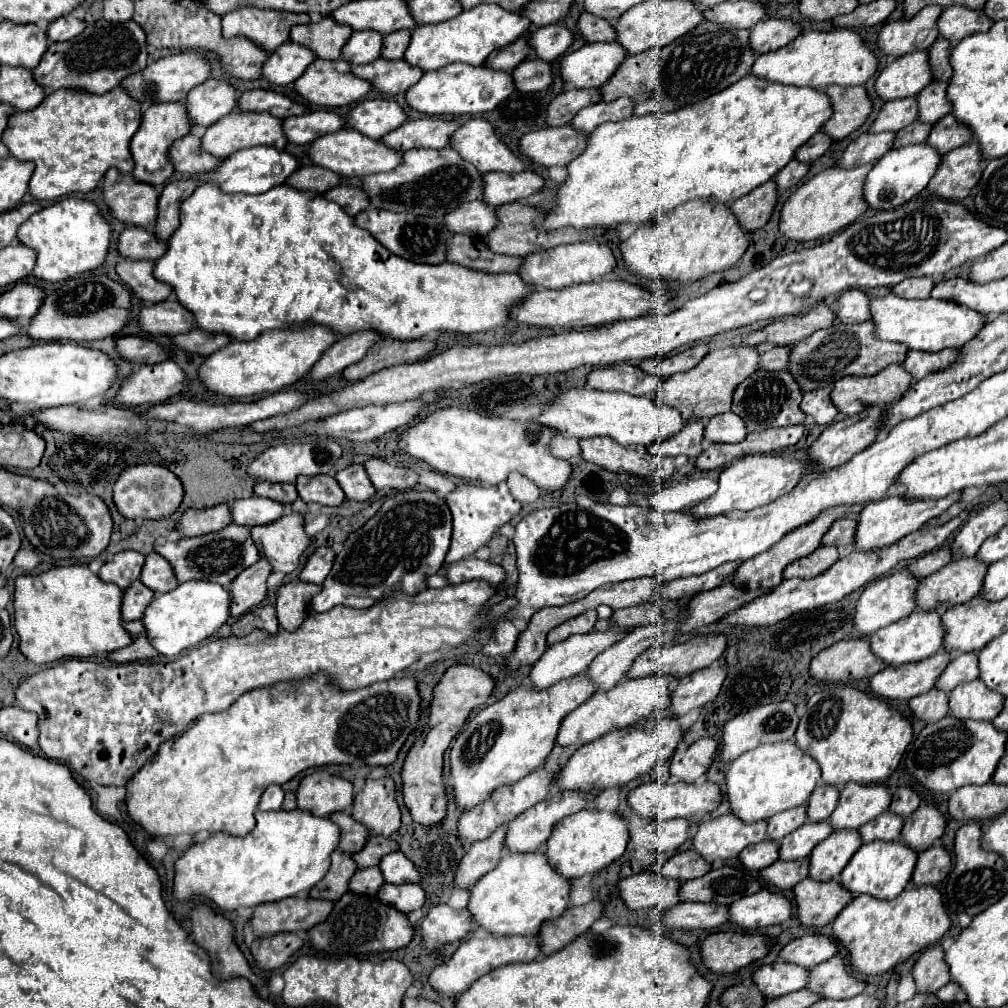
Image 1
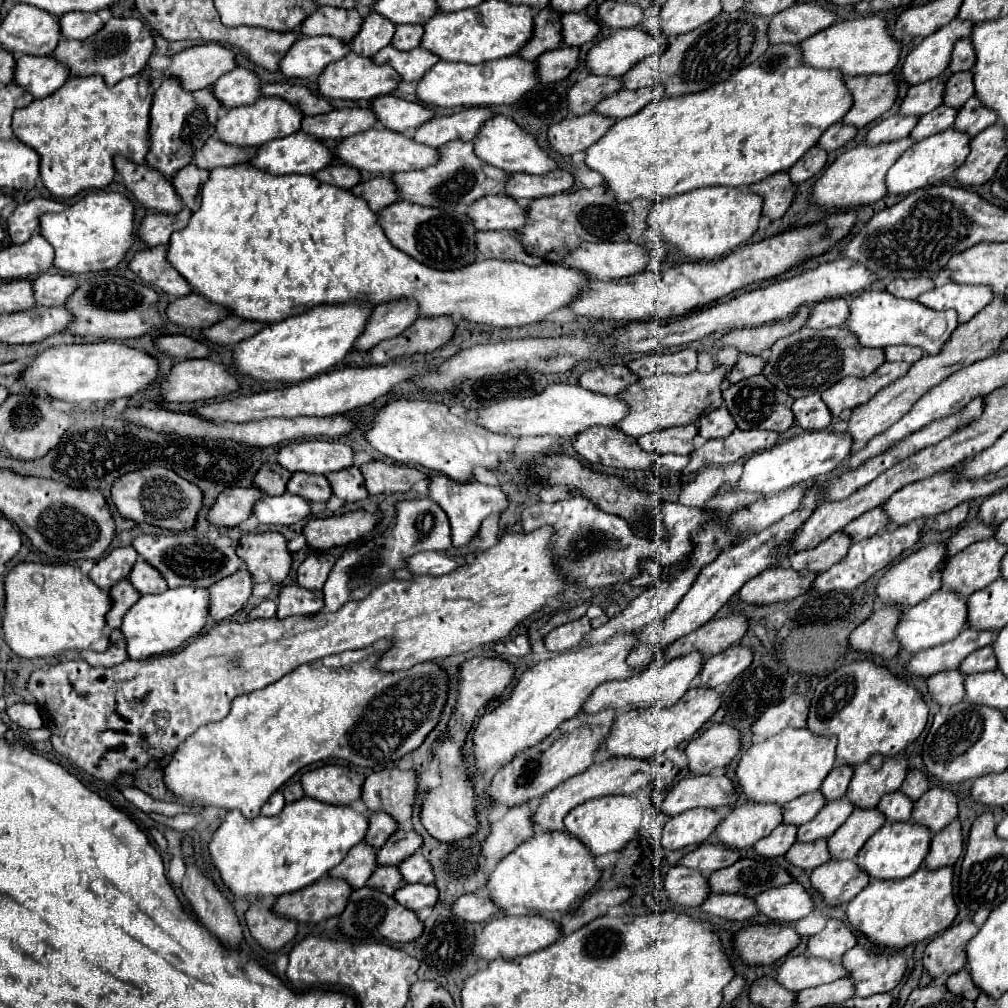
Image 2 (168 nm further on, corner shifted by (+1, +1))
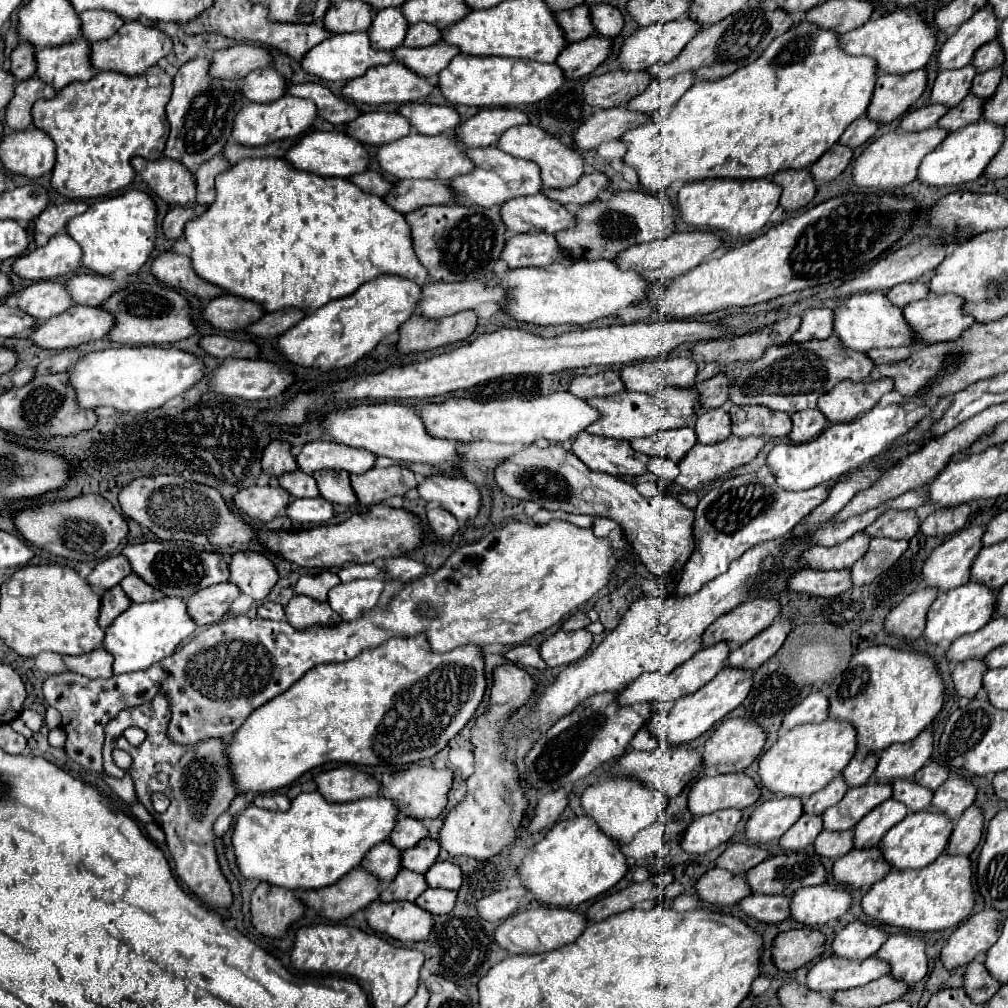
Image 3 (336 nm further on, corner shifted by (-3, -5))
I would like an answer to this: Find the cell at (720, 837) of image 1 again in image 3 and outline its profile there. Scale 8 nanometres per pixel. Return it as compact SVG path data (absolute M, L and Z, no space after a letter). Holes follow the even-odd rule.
M773 797L761 803L745 823L745 839L753 845L765 845L779 839L803 815L803 801Z

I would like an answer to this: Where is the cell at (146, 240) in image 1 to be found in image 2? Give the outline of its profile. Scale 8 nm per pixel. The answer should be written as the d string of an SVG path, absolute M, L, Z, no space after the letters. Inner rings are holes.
M185 209L185 211L177 213L177 215L165 215L165 213L149 211L145 215L145 219L143 219L143 223L141 223L139 237L145 243L149 243L151 247L165 245L165 243L169 243L173 231L179 231L189 223L191 215L193 215L191 209Z

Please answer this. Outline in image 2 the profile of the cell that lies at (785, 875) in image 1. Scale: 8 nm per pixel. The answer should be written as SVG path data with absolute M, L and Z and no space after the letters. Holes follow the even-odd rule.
M827 839L823 841L809 841L809 843L803 843L803 841L797 841L789 851L787 851L787 861L797 865L797 867L803 867L807 871L827 863L831 859L829 855L829 847L827 847Z

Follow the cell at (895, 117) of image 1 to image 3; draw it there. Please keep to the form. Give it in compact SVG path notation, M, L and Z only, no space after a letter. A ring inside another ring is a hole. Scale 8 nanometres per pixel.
M965 65L955 71L941 71L933 83L929 103L955 107L969 93L973 77L975 77L975 69L971 65Z

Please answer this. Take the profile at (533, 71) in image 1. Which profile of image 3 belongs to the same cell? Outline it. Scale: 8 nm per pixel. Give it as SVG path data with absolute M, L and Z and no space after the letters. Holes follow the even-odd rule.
M591 35L579 43L567 45L559 53L555 63L563 69L567 79L581 79L593 73L607 59L609 51L611 51L611 39Z

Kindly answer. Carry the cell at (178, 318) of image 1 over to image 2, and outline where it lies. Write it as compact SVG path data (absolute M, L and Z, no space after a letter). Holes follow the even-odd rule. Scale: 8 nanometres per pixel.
M197 293L173 299L167 307L167 319L189 329L207 329L223 321L223 317L229 317L227 309L221 309Z

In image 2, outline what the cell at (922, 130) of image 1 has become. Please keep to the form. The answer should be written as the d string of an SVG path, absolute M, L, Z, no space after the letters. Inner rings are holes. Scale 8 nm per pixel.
M939 105L935 111L931 111L931 113L927 113L927 115L923 115L919 119L919 123L915 125L915 129L911 131L911 137L915 141L921 141L925 137L931 137L935 133L941 133L941 131L953 127L953 123L955 123L953 113L957 117L959 109L953 109L953 107L947 107L947 105Z

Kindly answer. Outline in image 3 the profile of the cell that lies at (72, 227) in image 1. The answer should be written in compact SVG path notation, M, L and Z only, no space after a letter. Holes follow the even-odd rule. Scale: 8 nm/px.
M125 191L117 197L107 197L103 201L95 201L83 215L71 219L67 225L65 225L65 233L71 235L79 245L81 245L81 265L85 269L89 269L91 273L97 273L97 275L113 275L115 271L119 273L137 273L141 269L141 265L149 259L153 247L155 247L155 215L157 215L157 209L155 209L155 203L153 199L143 193L143 191Z

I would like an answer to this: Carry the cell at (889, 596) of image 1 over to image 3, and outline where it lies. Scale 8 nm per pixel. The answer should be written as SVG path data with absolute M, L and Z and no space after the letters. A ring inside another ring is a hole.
M973 525L935 547L919 571L925 587L949 591L965 585L969 581L969 565L981 549L981 535L983 527Z

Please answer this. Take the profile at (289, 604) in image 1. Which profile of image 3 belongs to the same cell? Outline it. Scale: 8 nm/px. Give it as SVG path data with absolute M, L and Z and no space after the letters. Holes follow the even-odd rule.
M295 595L285 607L285 619L295 629L317 625L317 623L329 625L333 621L333 611L331 611L329 603L321 603L311 597Z

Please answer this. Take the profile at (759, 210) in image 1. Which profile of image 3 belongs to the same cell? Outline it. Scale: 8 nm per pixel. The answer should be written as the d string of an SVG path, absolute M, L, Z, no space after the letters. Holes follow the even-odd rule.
M781 171L779 175L773 175L771 181L783 189L779 205L787 213L797 213L803 209L817 191L809 171Z

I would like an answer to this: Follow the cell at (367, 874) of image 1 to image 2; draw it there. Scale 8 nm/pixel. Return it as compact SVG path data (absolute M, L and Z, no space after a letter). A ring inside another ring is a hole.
M377 867L371 879L367 881L367 887L381 889L387 895L395 895L399 887L403 887L403 877L399 873L399 867Z

